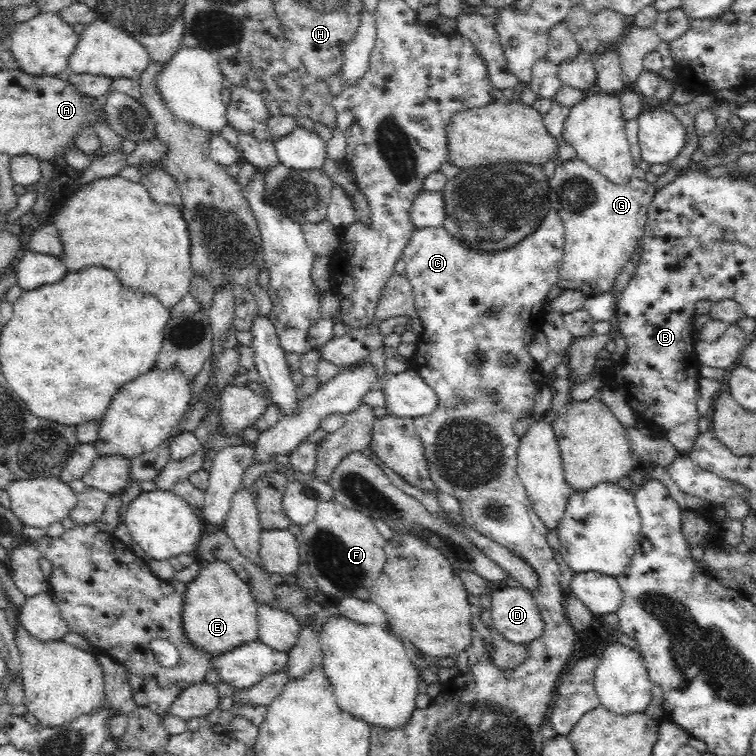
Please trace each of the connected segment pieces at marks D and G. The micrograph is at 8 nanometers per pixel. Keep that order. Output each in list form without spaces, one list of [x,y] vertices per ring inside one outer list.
[[[498,585],[491,593],[490,611],[485,619],[512,644],[527,645],[540,638],[544,630],[539,607],[524,588]]]
[[[578,158],[560,162],[560,165],[555,168],[553,177],[547,183],[549,208],[558,211],[565,230],[563,262],[557,284],[563,290],[574,289],[583,292],[587,297],[607,293],[613,288],[618,272],[632,256],[636,244],[643,238],[648,209],[656,194],[653,185],[640,181],[634,176],[628,183],[612,183],[597,170],[588,166],[588,163]]]

